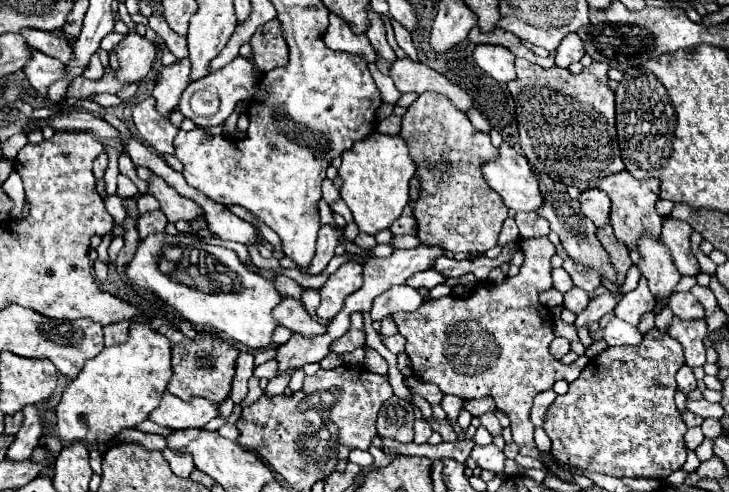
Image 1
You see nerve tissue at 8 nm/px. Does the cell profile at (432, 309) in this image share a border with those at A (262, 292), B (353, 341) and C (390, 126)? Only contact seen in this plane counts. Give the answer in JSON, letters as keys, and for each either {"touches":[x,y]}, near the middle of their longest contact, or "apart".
{"A":"apart","B":"apart","C":"apart"}

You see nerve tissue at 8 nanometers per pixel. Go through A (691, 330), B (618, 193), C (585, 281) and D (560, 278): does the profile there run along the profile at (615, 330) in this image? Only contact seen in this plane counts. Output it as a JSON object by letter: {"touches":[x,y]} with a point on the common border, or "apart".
{"A":"apart","B":"apart","C":"apart","D":"apart"}

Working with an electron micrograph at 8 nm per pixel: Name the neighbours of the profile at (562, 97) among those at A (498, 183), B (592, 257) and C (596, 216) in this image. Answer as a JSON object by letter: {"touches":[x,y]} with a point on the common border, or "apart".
{"A":{"touches":[527,160]},"B":{"touches":[552,178]},"C":{"touches":[588,188]}}

